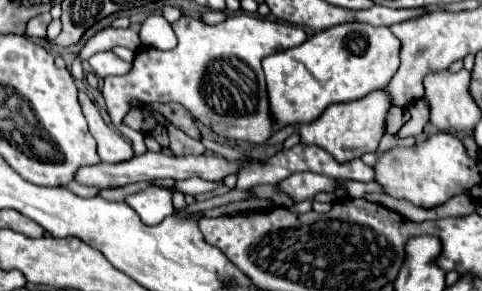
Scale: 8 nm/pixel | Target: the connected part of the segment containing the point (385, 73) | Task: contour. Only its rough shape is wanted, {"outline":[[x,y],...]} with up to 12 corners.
{"outline":[[347,22],[267,56],[271,114],[307,124],[385,88],[401,42]]}

